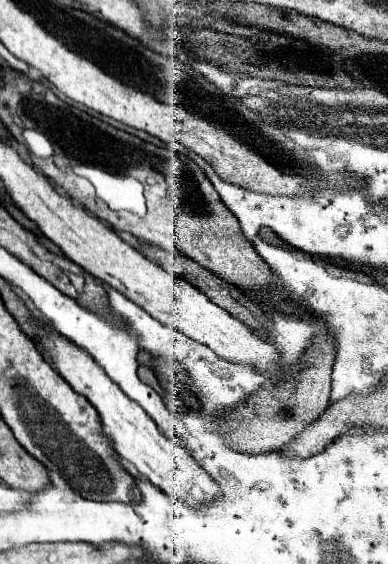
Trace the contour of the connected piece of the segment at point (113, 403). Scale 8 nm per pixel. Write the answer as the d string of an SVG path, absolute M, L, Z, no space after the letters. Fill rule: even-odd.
M39 329L41 335L41 347L51 357L55 369L61 373L61 377L75 389L79 395L87 397L87 401L97 409L103 433L111 439L115 451L121 459L131 463L139 475L149 479L155 487L163 489L169 497L175 497L191 507L201 507L207 503L213 503L221 489L215 479L211 479L201 465L195 463L195 459L189 455L187 449L179 445L177 439L169 439L161 433L161 429L155 425L155 421L127 395L119 393L119 387L109 381L105 371L81 349L77 349L73 343L65 341L61 335Z

